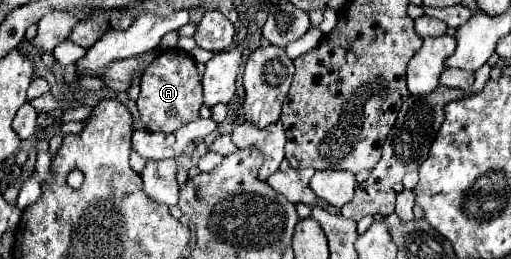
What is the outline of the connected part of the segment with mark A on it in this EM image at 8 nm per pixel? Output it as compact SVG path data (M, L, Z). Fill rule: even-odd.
M179 47L161 51L141 77L141 95L137 99L137 107L145 129L173 133L175 129L199 119L201 105L203 105L201 75L197 71L193 57Z

